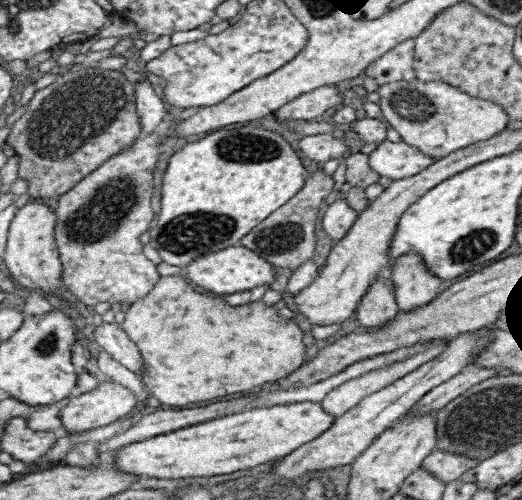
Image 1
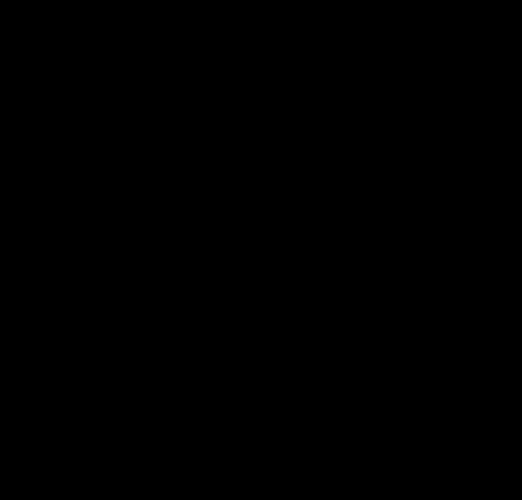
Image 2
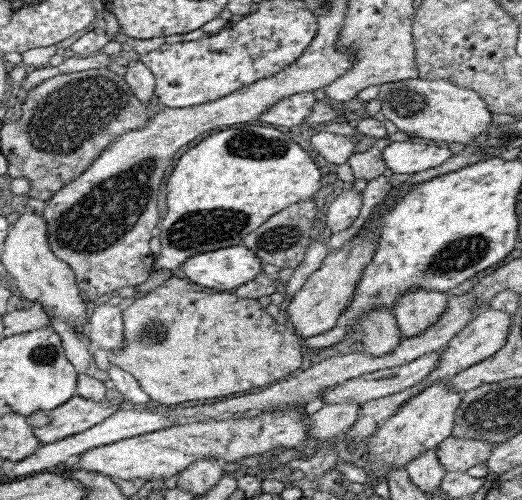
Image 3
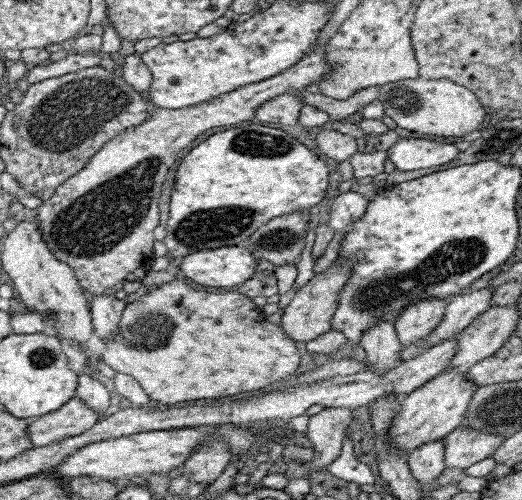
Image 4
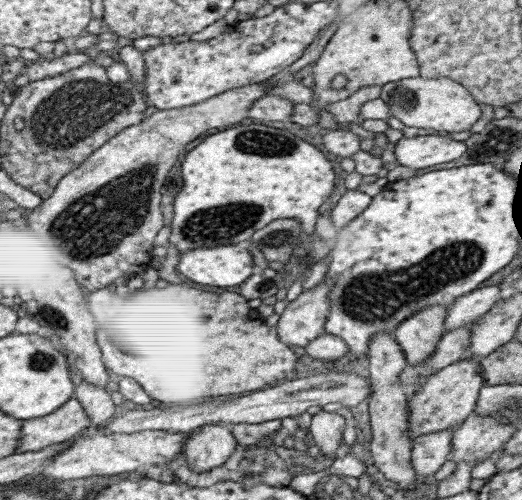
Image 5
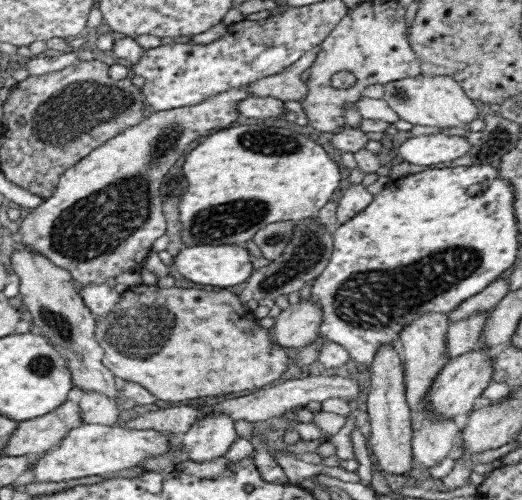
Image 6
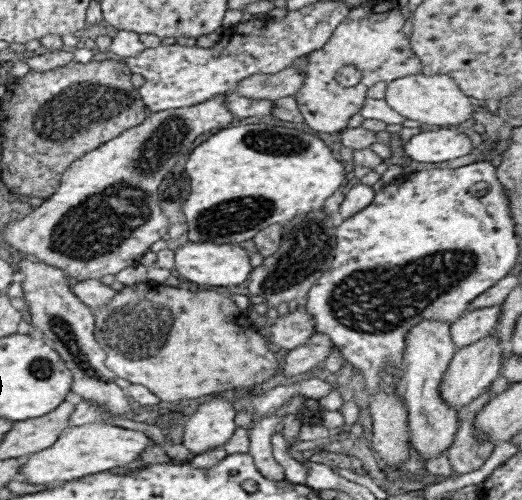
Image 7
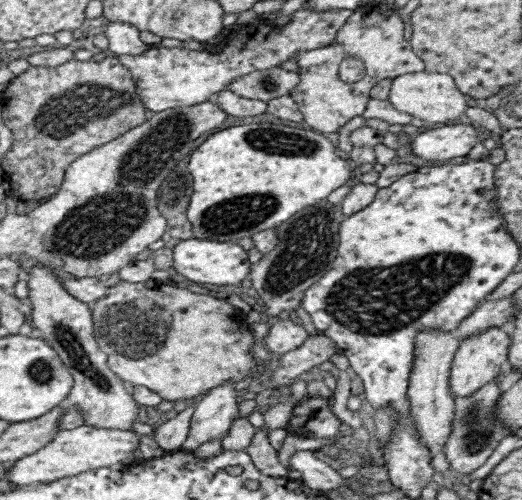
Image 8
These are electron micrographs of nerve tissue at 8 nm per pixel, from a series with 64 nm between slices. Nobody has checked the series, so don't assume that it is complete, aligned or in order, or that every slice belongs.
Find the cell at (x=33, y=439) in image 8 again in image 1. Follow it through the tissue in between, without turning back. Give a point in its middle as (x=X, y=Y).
(x=108, y=402)

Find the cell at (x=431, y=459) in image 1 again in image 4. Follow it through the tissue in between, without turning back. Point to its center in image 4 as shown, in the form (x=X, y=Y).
(x=463, y=447)

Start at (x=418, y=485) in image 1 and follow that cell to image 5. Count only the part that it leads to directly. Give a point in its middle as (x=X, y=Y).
(x=429, y=451)

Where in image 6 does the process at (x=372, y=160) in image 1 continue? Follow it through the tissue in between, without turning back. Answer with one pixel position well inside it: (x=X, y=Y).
(x=428, y=150)

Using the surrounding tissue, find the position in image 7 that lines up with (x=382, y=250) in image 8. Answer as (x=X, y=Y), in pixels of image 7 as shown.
(x=382, y=250)

